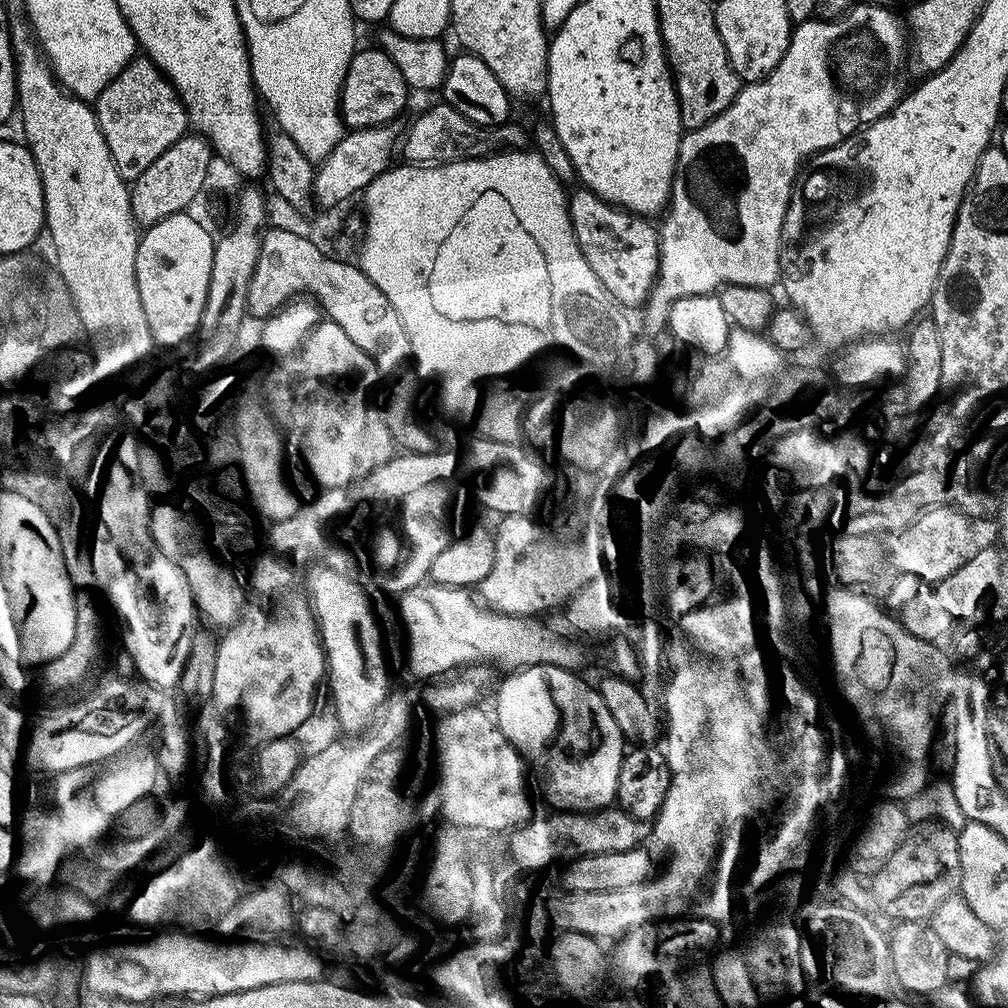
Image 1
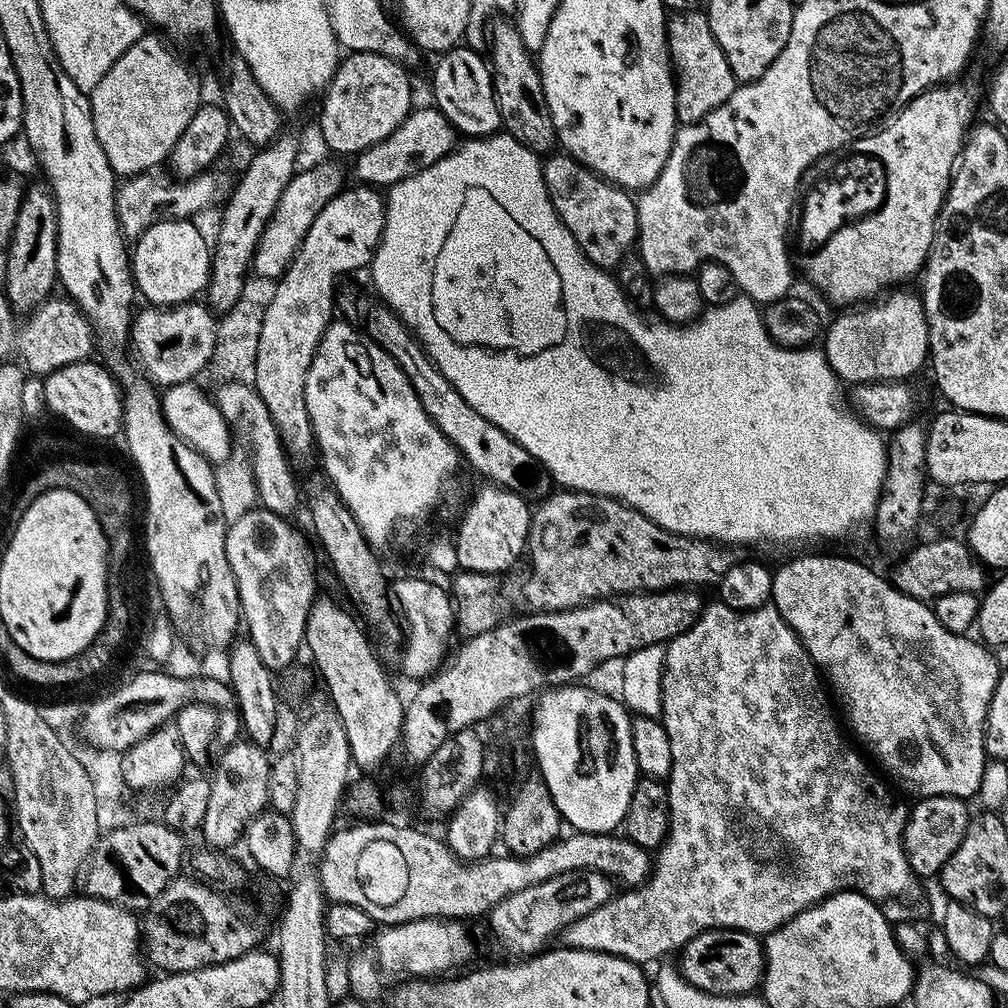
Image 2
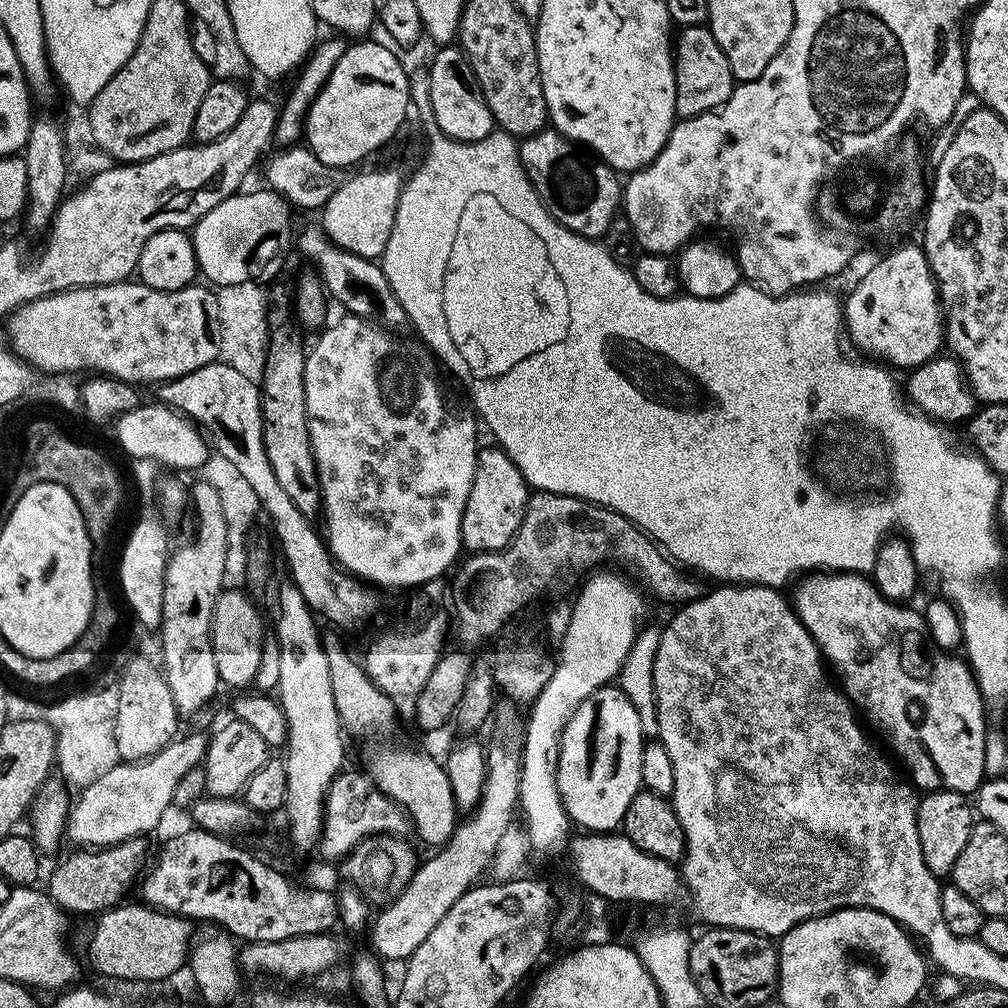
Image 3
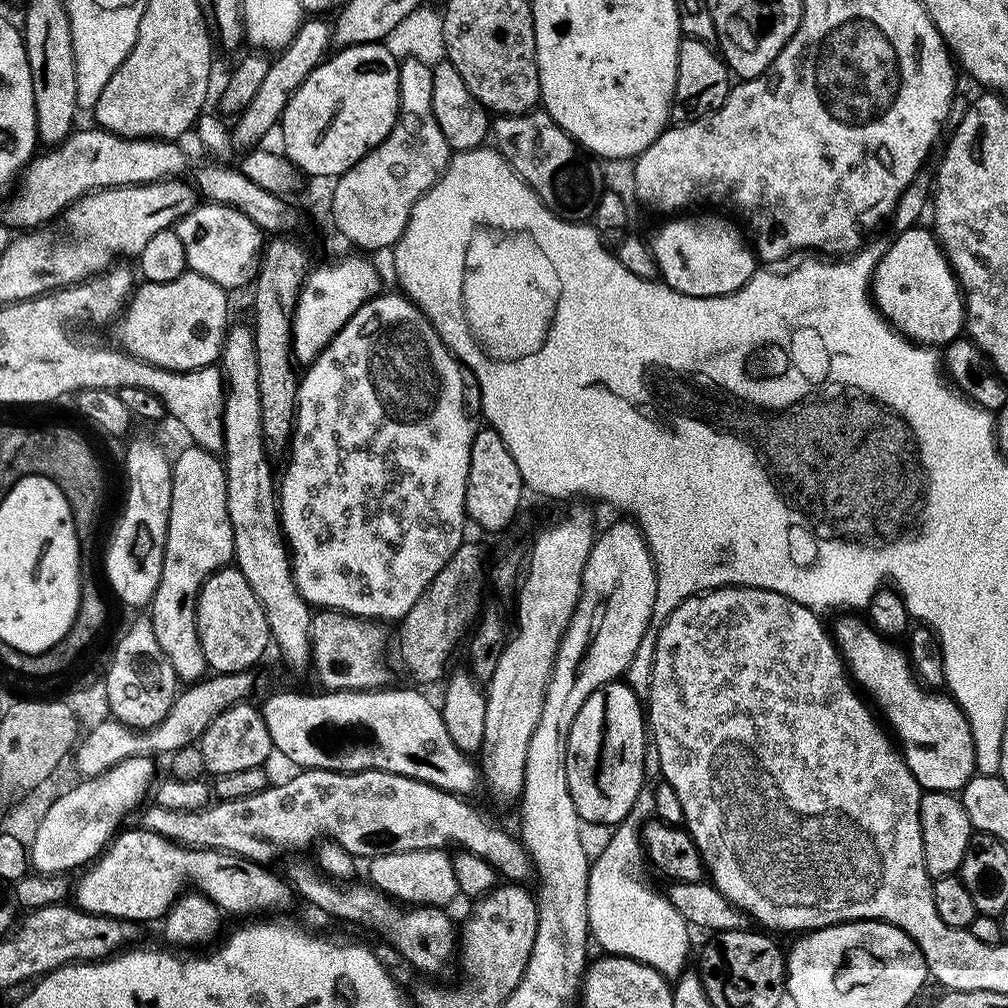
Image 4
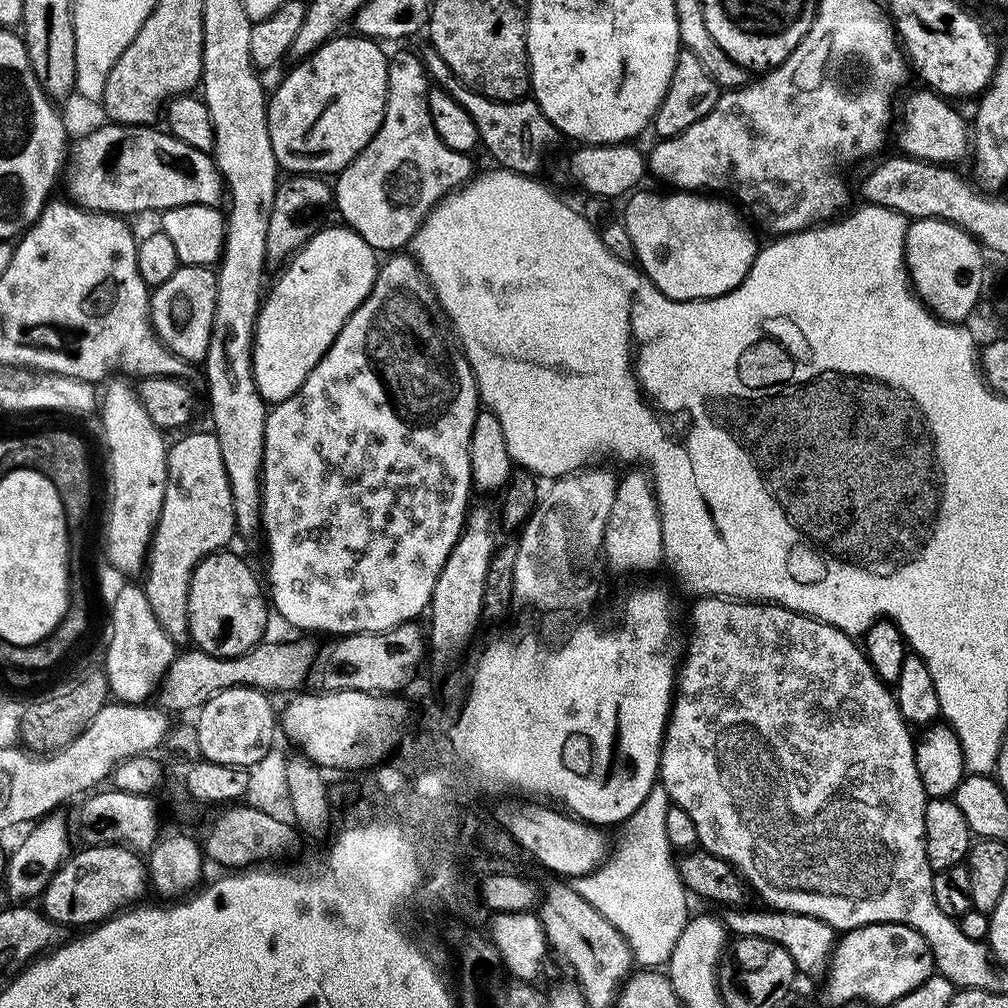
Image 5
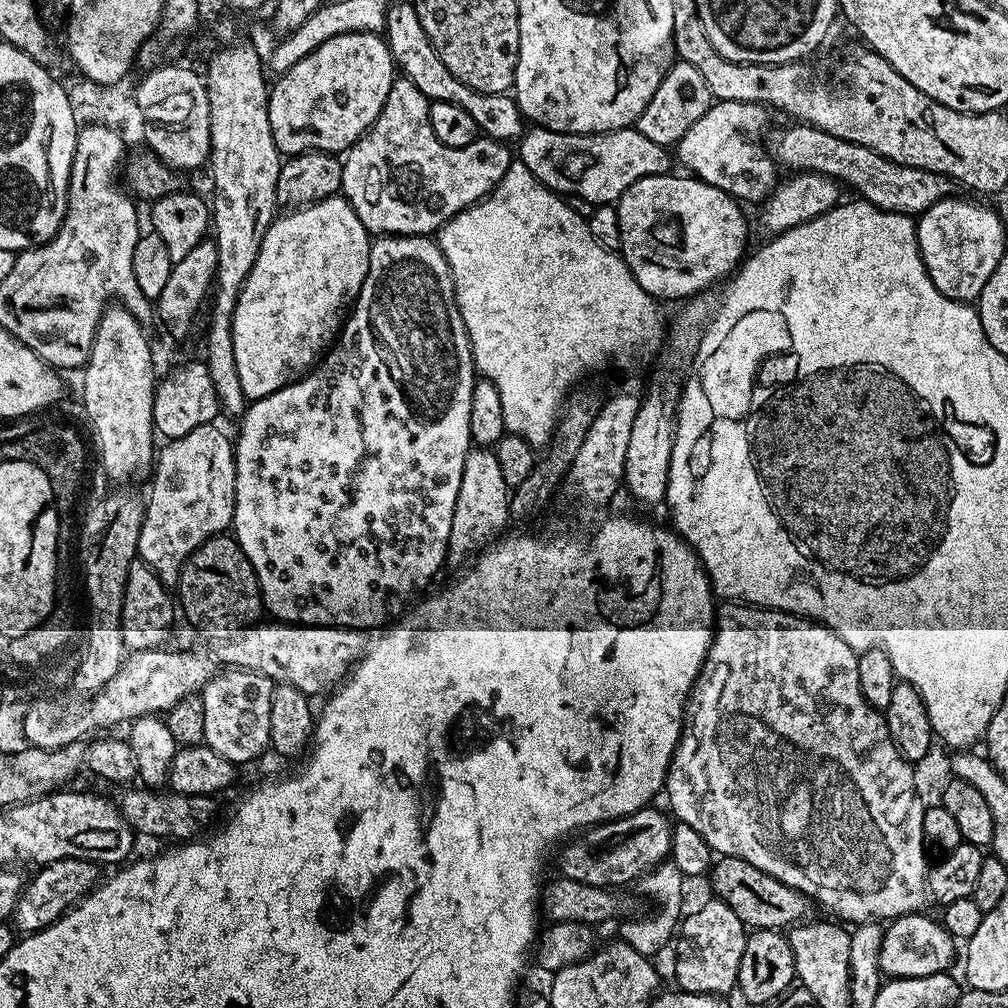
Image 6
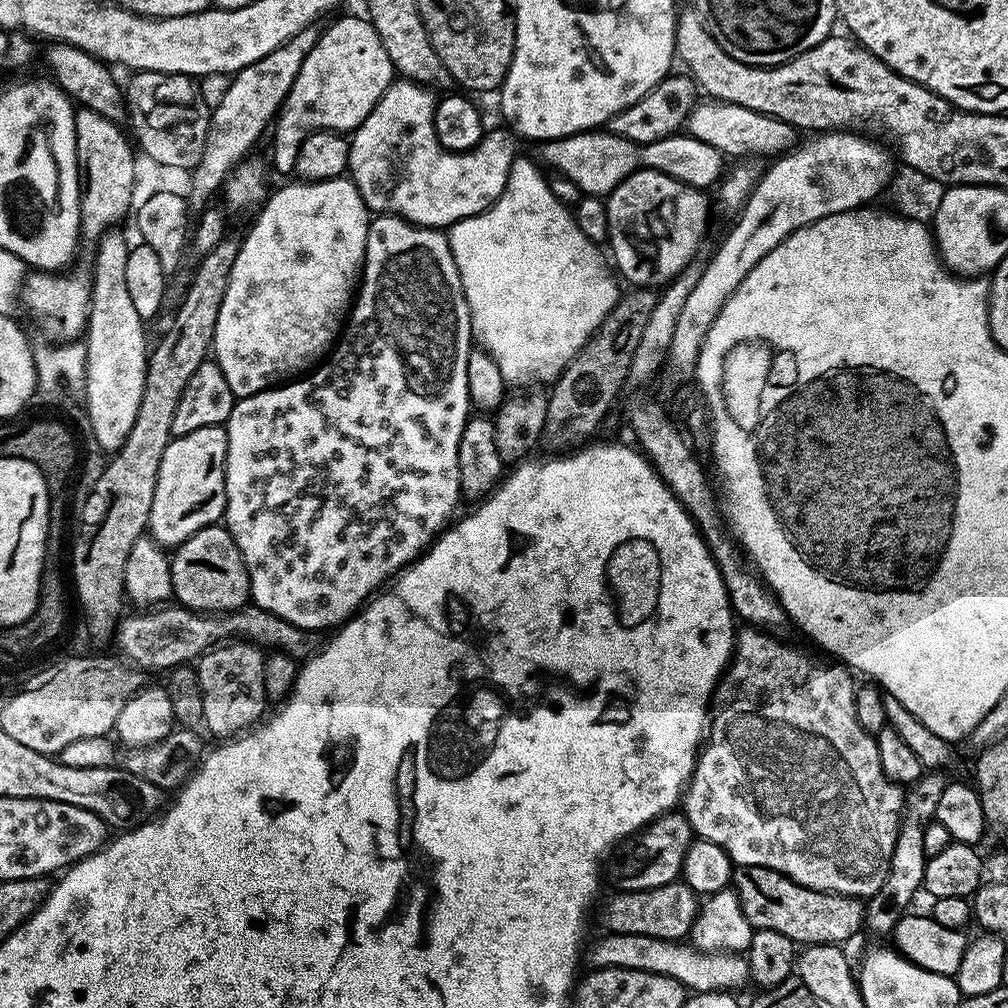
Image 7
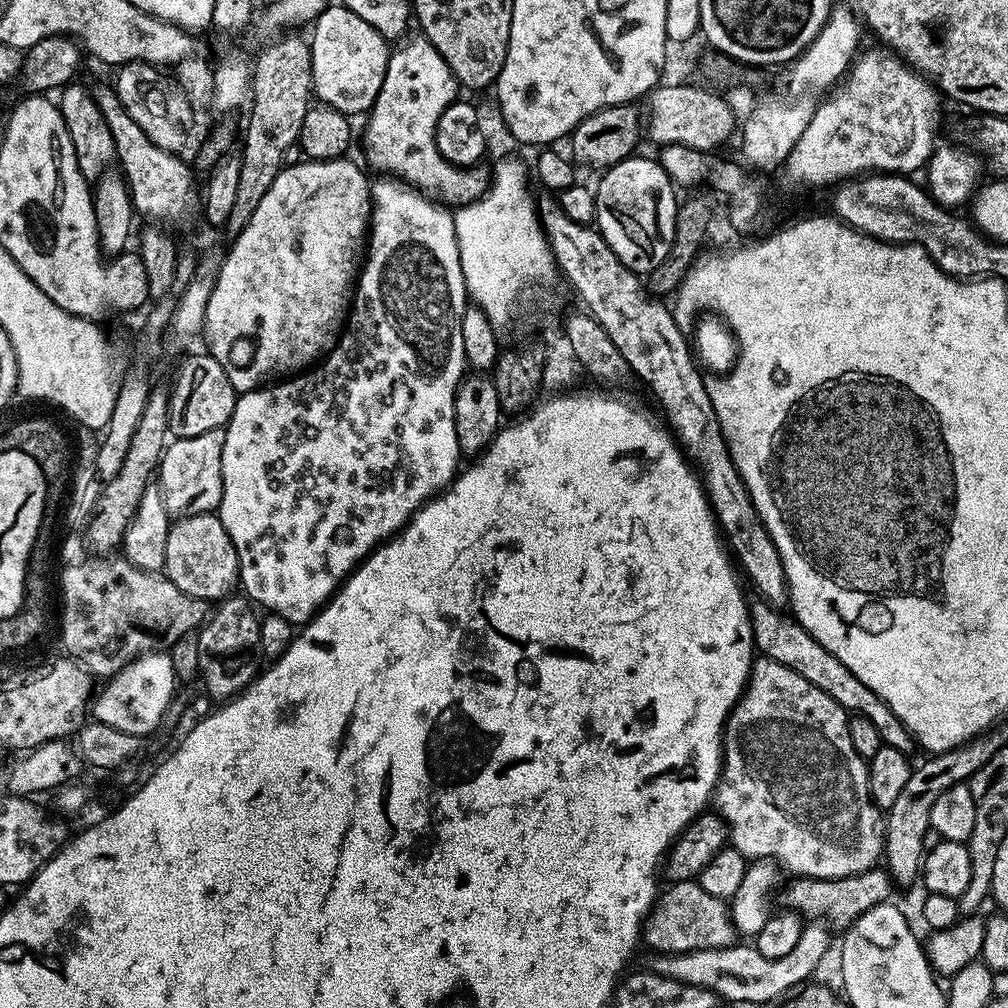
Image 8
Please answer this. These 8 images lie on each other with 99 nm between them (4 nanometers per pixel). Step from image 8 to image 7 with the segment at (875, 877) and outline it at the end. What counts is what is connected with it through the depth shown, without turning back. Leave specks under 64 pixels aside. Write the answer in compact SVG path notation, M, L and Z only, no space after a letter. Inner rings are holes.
M745 864L732 873L731 887L740 899L741 909L753 929L774 930L786 934L793 945L843 945L865 923L865 901L837 892L819 892L802 886L788 876L762 866Z

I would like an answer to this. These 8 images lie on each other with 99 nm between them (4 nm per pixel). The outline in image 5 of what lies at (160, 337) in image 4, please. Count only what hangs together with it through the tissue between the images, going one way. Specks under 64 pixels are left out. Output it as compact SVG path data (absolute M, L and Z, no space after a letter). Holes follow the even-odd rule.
M186 264L170 274L166 282L155 285L151 293L152 327L160 335L160 341L183 360L203 361L210 346L216 305L216 273L217 269L207 264Z

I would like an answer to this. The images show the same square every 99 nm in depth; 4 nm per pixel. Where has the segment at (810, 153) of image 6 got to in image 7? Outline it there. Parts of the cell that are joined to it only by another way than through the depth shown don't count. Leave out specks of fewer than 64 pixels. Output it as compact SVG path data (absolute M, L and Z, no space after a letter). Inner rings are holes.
M700 102L688 115L687 131L702 142L714 146L725 157L731 156L768 156L776 158L787 154L797 147L797 129L785 120L767 116L737 104L719 102Z

